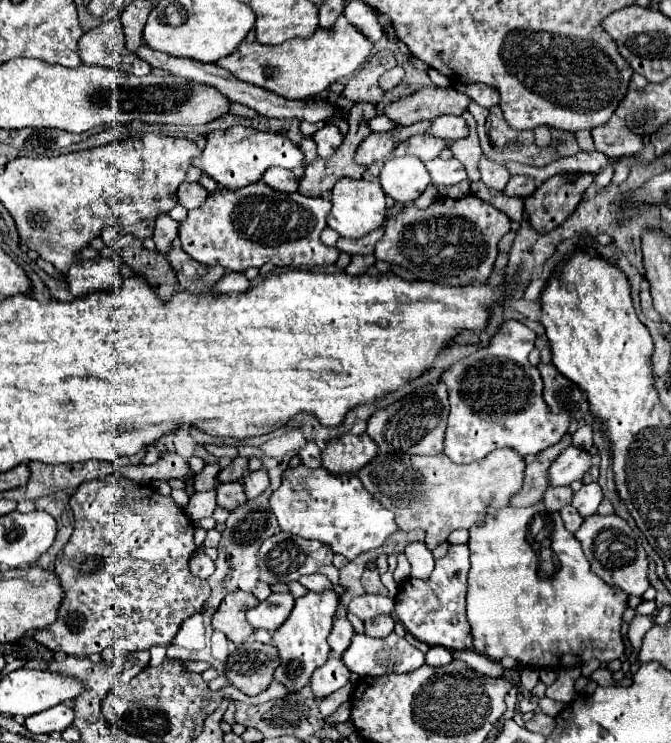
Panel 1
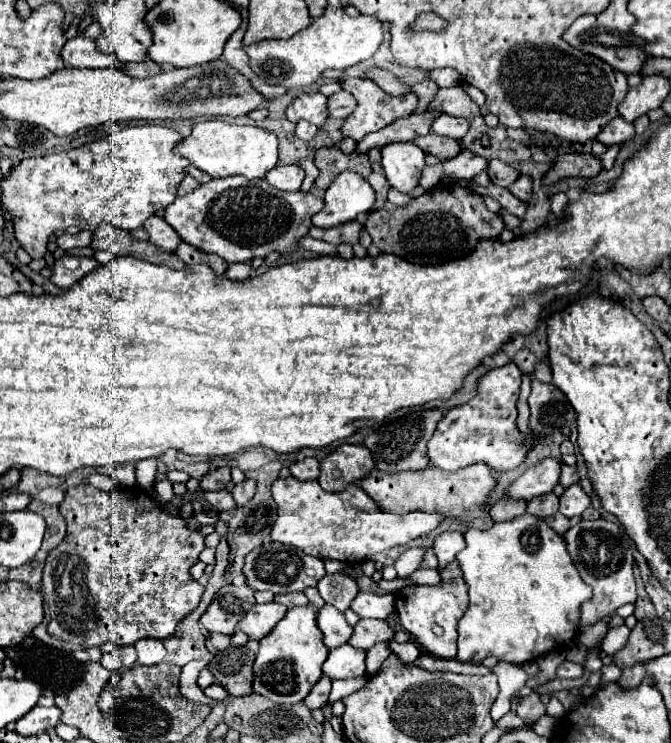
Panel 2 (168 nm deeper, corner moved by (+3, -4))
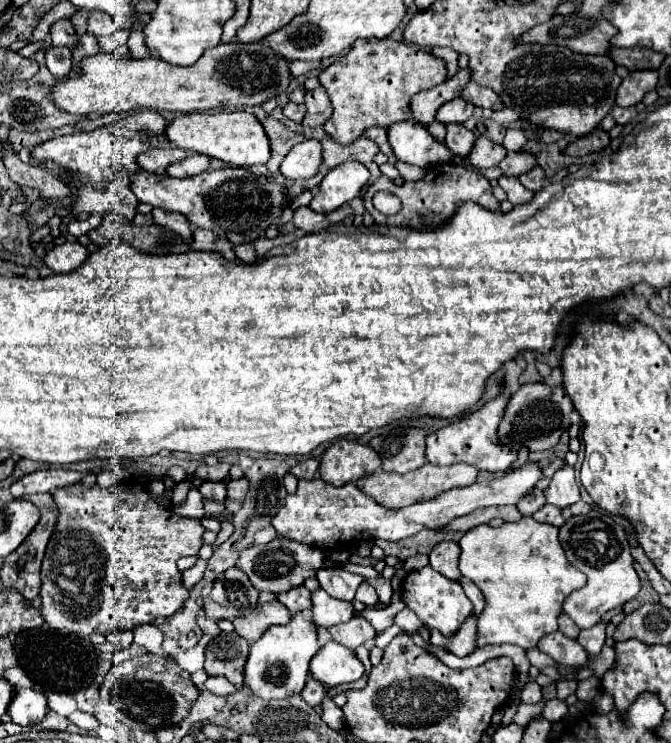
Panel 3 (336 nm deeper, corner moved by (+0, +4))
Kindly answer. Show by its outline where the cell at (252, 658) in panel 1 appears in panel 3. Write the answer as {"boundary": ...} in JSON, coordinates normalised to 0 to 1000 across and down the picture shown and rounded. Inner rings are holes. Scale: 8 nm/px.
{"boundary":[[[328,852],[307,868],[304,903],[310,908],[331,908],[352,925],[361,925],[361,895],[367,892],[373,868],[352,852]]]}

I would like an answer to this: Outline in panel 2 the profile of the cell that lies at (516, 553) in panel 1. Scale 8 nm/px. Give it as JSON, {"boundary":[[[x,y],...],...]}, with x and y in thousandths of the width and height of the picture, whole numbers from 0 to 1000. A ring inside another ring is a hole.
{"boundary":[[[776,693],[765,701],[738,704],[726,715],[699,712],[693,717],[696,736],[681,744],[690,777],[699,787],[699,820],[684,833],[684,890],[714,892],[726,884],[779,895],[809,884],[818,876],[842,873],[863,855],[866,814],[884,803],[884,793],[866,779],[863,766],[845,744],[845,731],[830,720],[812,699]]]}

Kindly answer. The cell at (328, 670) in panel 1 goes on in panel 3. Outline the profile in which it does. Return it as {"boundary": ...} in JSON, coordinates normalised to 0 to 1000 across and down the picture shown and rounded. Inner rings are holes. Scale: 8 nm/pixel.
{"boundary":[[[462,914],[462,917],[456,917],[456,922],[453,922],[453,927],[450,927],[450,941],[462,949],[462,952],[471,952],[471,949],[477,949],[480,946],[480,941],[483,941],[483,927],[480,927],[480,922],[474,922],[474,917],[468,917],[468,914]]]}

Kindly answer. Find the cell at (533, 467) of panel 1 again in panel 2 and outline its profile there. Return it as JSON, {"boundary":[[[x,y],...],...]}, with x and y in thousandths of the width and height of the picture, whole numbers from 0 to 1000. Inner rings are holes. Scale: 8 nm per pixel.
{"boundary":[[[750,666],[738,680],[729,685],[735,701],[759,701],[773,693],[779,693],[785,685],[785,674],[779,672],[765,672],[762,666]]]}

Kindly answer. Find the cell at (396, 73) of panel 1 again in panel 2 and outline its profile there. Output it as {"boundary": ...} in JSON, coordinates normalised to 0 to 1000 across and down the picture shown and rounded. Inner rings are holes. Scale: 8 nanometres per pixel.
{"boundary":[[[517,106],[511,120],[526,125],[535,139],[529,152],[523,152],[523,160],[511,168],[511,179],[529,190],[607,157],[621,141],[618,125],[610,125],[607,131],[583,131],[550,106]]]}

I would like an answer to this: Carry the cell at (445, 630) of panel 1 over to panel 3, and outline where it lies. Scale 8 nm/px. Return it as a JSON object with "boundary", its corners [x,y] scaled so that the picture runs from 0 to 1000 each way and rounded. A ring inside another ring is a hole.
{"boundary":[[[635,760],[623,769],[611,769],[602,777],[599,806],[602,806],[605,817],[614,820],[632,841],[653,847],[662,855],[677,855],[683,849],[683,844],[694,836],[694,830],[703,828],[703,820],[706,820],[703,809],[694,803],[692,793],[689,793],[689,787],[683,782],[674,782],[674,779],[656,774],[641,760]]]}

